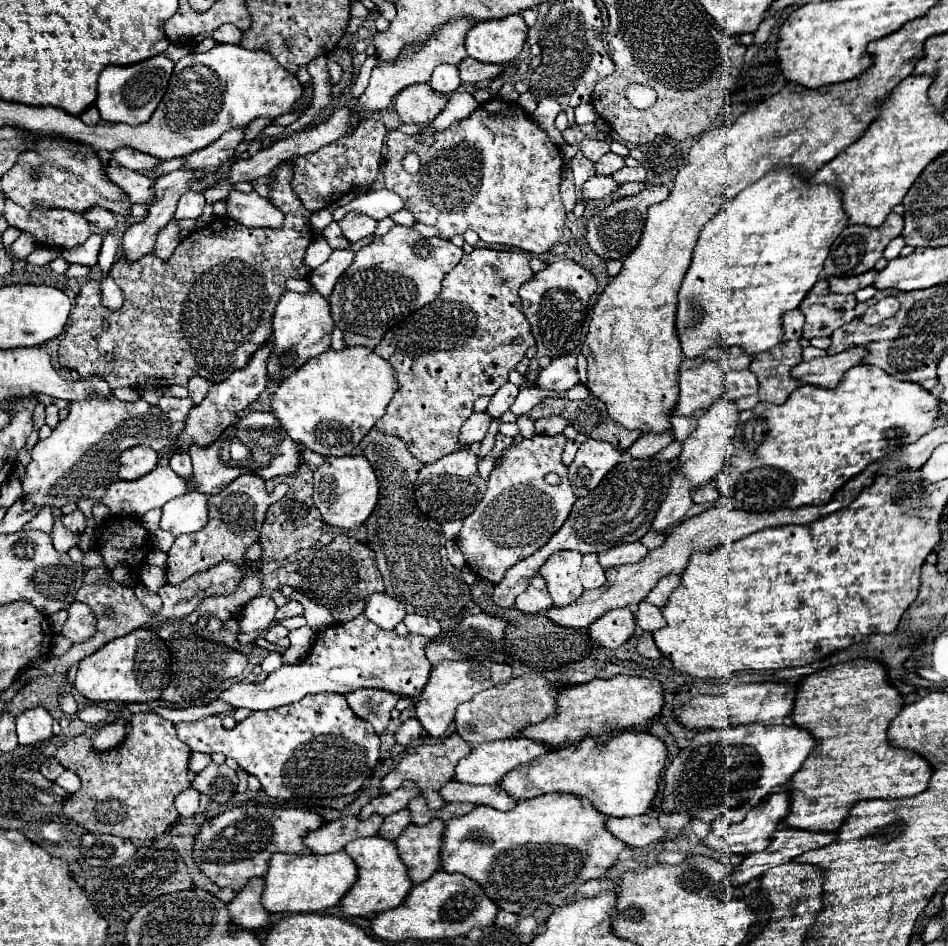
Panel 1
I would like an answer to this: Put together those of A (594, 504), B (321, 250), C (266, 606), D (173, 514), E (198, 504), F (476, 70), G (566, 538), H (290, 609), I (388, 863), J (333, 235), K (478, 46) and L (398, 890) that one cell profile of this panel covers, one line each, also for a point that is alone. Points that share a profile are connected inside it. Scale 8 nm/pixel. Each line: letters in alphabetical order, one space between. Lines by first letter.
A G
B
C
D E
F
H
I L
J
K

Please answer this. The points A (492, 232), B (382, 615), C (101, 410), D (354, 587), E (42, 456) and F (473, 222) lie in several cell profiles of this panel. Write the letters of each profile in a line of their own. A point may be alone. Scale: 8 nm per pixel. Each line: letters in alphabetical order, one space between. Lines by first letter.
A F
B
C E
D

